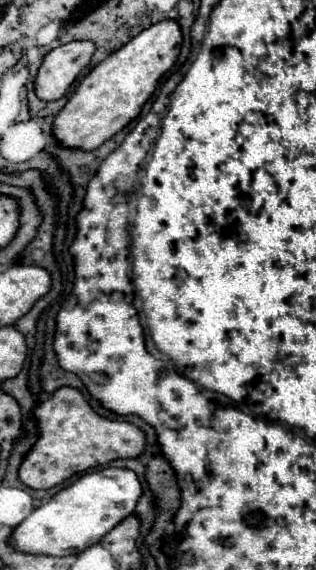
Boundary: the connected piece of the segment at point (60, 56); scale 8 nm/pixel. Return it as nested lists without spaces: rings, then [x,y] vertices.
[[[88,40],[68,42],[50,50],[38,74],[34,78],[34,92],[40,100],[58,100],[62,98],[82,68],[90,62],[94,54],[94,44]]]

